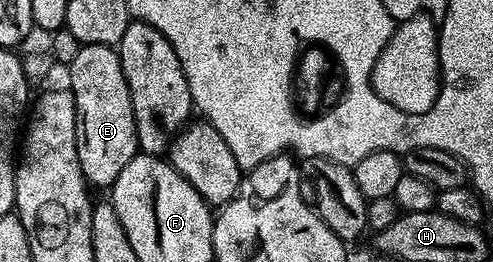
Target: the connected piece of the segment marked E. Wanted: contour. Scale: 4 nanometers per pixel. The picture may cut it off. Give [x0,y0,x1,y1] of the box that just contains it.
[68,44,139,190]

